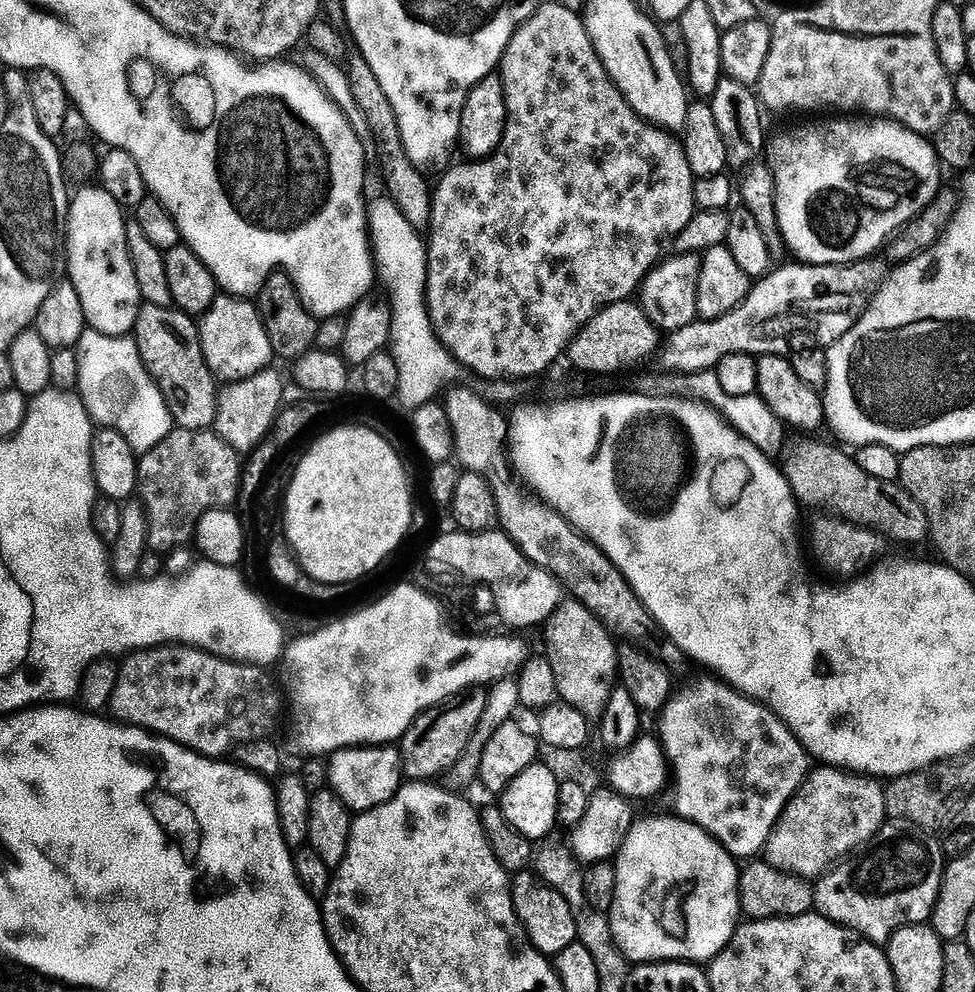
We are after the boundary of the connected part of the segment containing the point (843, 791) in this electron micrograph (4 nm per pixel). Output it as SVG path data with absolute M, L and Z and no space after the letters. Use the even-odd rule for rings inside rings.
M831 766L817 769L817 772L816 769L809 771L807 780L784 807L768 839L772 844L772 860L768 864L791 876L812 878L816 860L829 860L835 865L841 858L855 853L859 844L874 839L886 821L886 792L876 785L879 783L875 779Z

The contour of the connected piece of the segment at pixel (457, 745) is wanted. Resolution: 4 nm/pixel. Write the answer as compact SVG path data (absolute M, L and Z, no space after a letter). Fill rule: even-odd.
M477 686L452 696L443 704L435 704L418 717L398 744L402 772L412 782L432 782L443 772L457 767L464 759L464 751L472 741L476 727L480 725L482 714L486 710L488 693Z

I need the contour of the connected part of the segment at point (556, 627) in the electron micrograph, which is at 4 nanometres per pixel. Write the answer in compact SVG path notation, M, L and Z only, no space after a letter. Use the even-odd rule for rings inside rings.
M579 602L559 604L542 629L544 644L548 647L546 655L550 666L554 666L554 679L558 682L559 699L574 706L584 717L603 717L617 687L620 666L617 641L612 633Z

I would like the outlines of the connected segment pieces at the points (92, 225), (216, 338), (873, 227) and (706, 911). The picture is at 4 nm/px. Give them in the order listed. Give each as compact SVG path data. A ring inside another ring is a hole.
M84 186L71 197L66 221L66 276L82 298L89 329L106 336L127 337L142 307L134 266L128 253L125 209L99 186Z
M231 294L217 295L214 306L202 317L198 327L204 357L217 381L237 384L240 380L250 379L265 371L271 365L268 363L274 360L259 307L251 299Z
M844 118L844 120L839 124L836 120L824 120L821 124L808 124L805 128L796 128L793 132L784 132L781 136L771 137L770 140L770 156L772 152L772 160L770 159L770 167L772 170L772 175L776 177L776 213L778 214L778 222L780 223L780 233L784 235L784 243L786 245L787 251L792 252L797 261L806 264L855 264L857 262L867 261L867 256L872 256L881 251L895 237L896 233L901 231L905 226L907 226L911 220L915 220L921 212L925 211L929 207L928 204L936 195L940 192L940 172L942 173L942 165L940 159L936 156L936 149L934 147L933 141L931 139L925 138L920 135L919 132L911 132L908 128L904 128L901 124L897 124L895 120L890 120L887 118Z
M675 815L640 820L623 834L614 857L616 889L610 909L612 941L633 965L661 962L711 962L732 941L740 911L740 873L737 861L709 832Z

